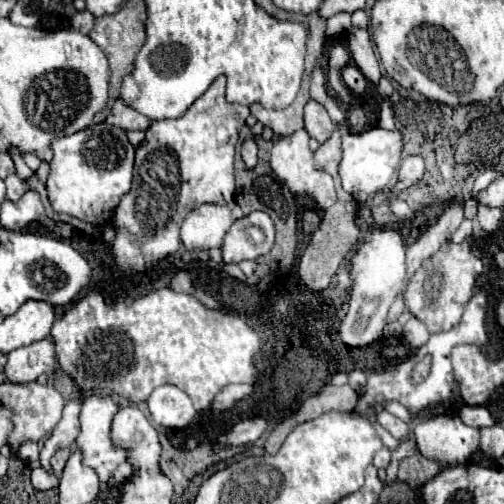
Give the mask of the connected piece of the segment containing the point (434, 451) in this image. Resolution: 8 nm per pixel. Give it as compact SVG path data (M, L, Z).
M440 414L414 426L414 440L422 456L436 460L442 468L466 462L478 450L480 430L462 424L458 416Z

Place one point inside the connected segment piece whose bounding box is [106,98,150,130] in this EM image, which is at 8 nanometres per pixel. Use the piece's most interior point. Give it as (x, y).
(127, 118)

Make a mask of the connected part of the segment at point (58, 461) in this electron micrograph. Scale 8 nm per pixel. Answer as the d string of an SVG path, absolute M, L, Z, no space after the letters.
M62 448L62 450L58 450L58 452L52 456L52 468L54 468L56 474L62 474L64 464L66 464L66 460L70 458L70 454L72 454L70 448Z

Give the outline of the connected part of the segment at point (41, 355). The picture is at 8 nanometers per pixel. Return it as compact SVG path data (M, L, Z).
M38 340L36 344L16 348L8 354L8 364L4 368L10 382L26 384L36 380L40 374L50 374L56 366L52 340Z

